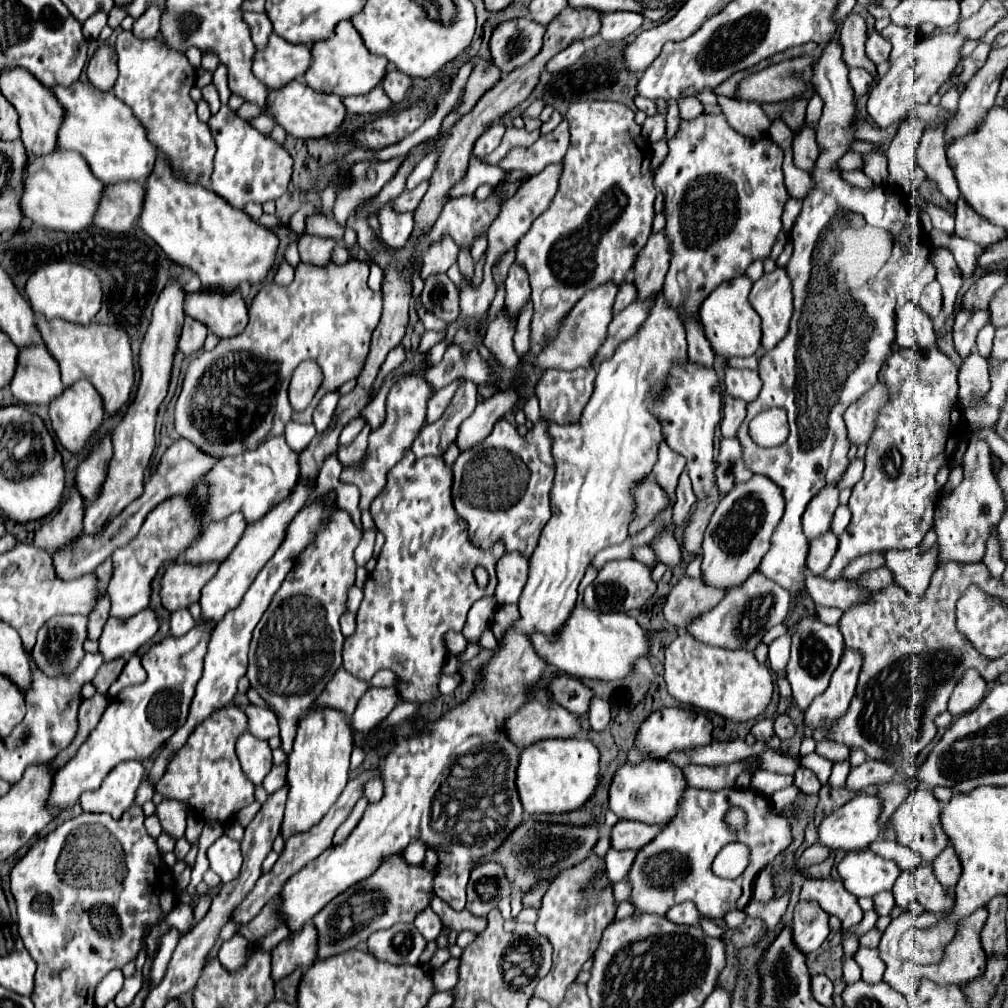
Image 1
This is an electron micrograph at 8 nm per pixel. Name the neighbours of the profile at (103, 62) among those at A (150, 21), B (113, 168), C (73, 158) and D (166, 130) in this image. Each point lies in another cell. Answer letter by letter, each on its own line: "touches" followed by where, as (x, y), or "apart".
A: apart
B: touches (98, 88)
C: apart
D: touches (116, 68)

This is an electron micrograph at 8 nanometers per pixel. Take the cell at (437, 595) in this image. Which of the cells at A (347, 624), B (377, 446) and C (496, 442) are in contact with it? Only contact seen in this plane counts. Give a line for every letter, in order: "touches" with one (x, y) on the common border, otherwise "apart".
A: touches (355, 628)
B: touches (385, 477)
C: touches (467, 523)

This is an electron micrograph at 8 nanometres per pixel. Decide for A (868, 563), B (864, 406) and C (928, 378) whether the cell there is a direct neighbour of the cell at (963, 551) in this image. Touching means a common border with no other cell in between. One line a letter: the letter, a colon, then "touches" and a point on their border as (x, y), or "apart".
A: apart
B: apart
C: touches (934, 510)

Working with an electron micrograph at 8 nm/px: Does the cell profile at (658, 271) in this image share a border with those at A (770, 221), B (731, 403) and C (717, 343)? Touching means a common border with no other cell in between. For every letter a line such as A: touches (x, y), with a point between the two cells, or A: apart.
A: touches (671, 257)
B: apart
C: apart

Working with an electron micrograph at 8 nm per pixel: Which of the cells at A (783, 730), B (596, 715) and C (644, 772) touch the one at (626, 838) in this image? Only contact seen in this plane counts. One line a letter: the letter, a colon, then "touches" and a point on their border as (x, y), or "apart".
A: apart
B: apart
C: touches (641, 821)

